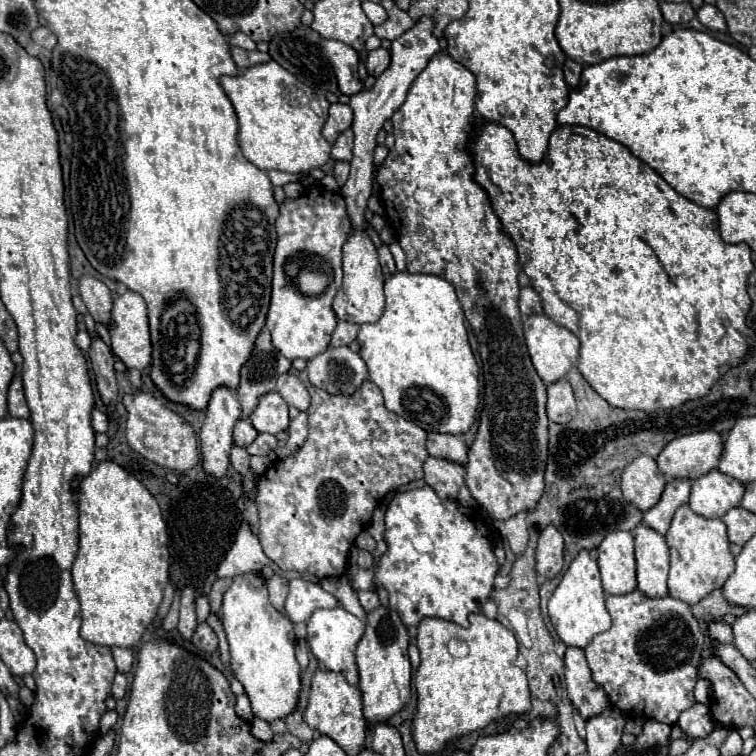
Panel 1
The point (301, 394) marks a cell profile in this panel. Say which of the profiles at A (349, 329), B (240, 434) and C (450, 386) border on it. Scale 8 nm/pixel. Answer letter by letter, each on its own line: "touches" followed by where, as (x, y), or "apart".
A: apart
B: apart
C: apart

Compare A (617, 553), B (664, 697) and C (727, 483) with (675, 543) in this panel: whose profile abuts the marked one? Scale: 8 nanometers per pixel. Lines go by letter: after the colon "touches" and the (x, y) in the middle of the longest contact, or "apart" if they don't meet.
A: apart
B: touches (680, 600)
C: touches (700, 514)

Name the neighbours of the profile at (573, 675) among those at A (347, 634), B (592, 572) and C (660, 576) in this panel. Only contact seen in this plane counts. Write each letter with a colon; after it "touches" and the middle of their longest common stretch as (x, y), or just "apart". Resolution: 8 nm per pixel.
A: apart
B: touches (577, 647)
C: apart

